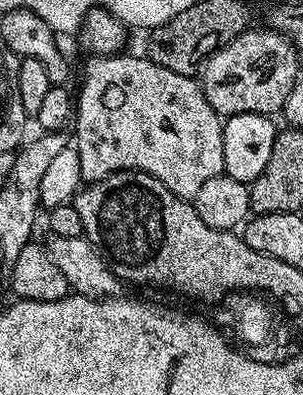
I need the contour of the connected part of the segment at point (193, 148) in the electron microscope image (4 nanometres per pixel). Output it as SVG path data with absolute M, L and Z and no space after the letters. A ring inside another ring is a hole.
M126 55L90 56L82 68L86 81L76 92L76 115L72 121L72 136L74 132L78 139L82 179L93 182L113 172L147 172L160 178L172 194L193 201L196 190L200 190L208 178L225 173L223 117L208 106L208 98L204 98L202 85L195 77L176 74L145 55Z

